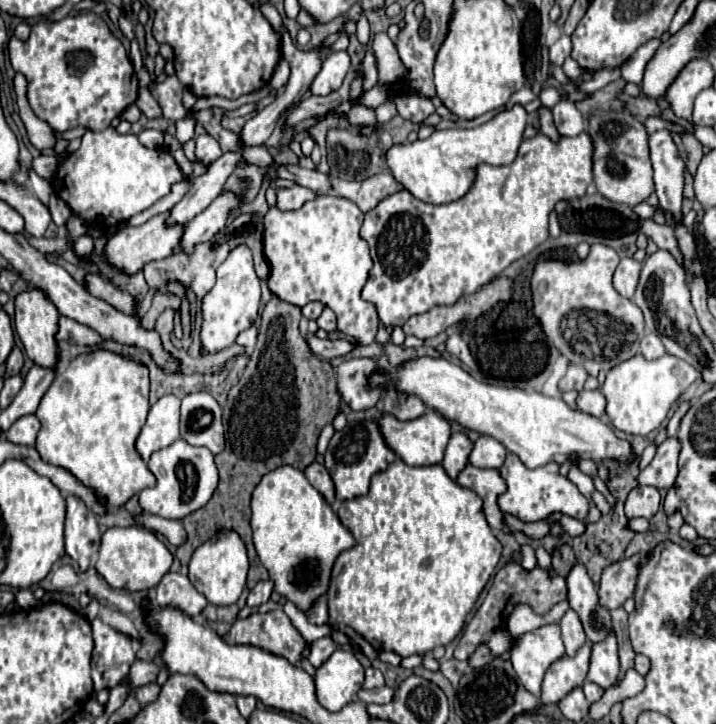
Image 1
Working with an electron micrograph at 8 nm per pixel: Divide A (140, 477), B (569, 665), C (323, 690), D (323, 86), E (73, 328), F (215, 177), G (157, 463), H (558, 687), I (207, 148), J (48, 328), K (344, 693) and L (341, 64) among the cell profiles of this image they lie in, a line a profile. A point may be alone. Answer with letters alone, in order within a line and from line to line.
A
B H
C K
D L
E
F
G
I
J

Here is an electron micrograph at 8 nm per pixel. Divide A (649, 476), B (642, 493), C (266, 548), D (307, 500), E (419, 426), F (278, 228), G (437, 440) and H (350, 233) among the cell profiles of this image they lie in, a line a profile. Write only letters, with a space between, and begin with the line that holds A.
A
B
C D
E G
F H

